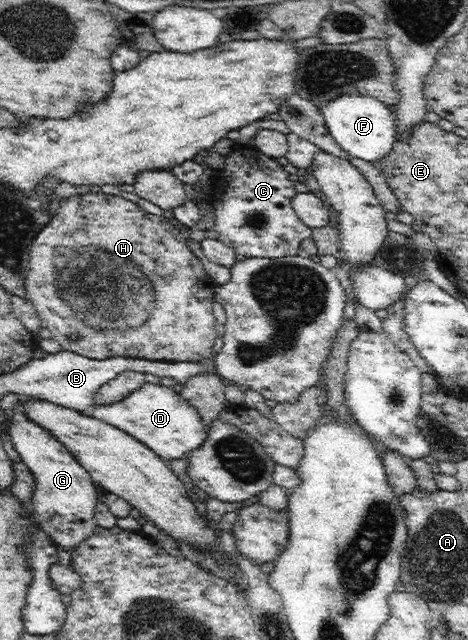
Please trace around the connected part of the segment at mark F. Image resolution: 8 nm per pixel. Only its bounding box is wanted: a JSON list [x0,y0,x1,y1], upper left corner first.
[319,94,396,164]

